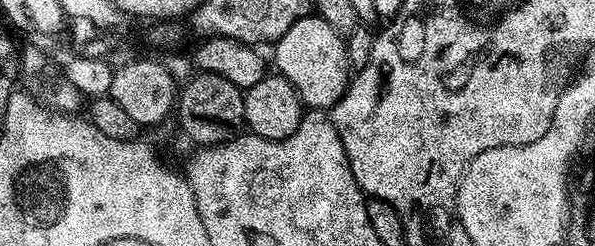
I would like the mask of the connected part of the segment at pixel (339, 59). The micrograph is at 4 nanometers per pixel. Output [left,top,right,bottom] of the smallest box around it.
[273,16,353,112]

